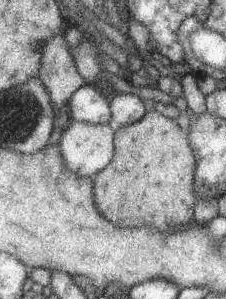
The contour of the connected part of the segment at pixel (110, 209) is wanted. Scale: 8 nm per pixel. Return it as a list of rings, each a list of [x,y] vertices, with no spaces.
[[[148,111],[145,117],[133,125],[116,127],[114,158],[92,178],[96,208],[116,227],[152,225],[158,229],[166,229],[190,225],[193,223],[198,199],[195,193],[195,170],[195,155],[192,154],[188,133],[179,127],[176,119],[156,111]]]

